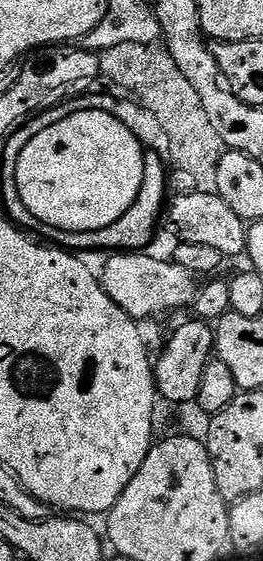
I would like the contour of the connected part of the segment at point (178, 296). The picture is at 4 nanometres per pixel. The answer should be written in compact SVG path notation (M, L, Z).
M119 251L103 265L101 284L105 295L129 314L136 323L144 323L150 317L159 317L162 313L171 313L174 309L183 309L192 304L197 292L196 274L174 261L149 259L145 251Z

